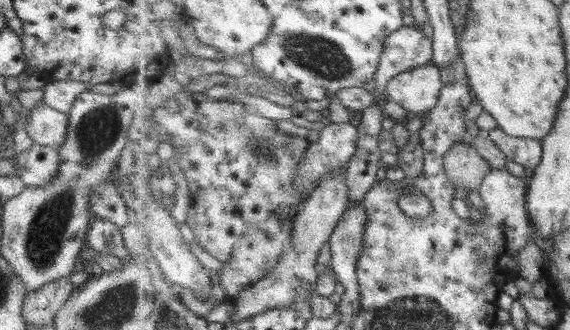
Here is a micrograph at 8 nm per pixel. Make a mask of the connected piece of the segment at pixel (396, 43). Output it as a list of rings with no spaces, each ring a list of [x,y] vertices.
[[[403,27],[392,32],[386,40],[380,67],[374,78],[376,87],[373,91],[376,100],[391,100],[388,84],[392,78],[409,69],[432,64],[433,60],[434,40],[427,39],[419,27]]]

